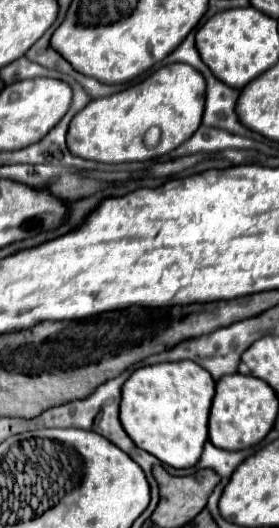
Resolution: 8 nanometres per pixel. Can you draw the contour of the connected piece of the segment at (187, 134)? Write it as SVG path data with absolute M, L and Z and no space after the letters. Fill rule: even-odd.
M169 64L121 92L91 100L69 122L67 148L71 150L71 154L77 154L79 158L107 164L153 160L175 150L195 134L195 130L201 126L203 106L205 106L203 76L193 66ZM151 126L161 128L161 140L155 148L147 148L143 144L143 136Z

